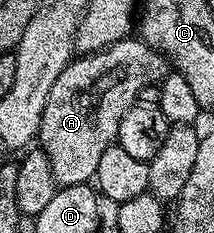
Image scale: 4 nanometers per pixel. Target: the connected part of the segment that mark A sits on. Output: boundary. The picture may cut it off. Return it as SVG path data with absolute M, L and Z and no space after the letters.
M125 39L69 61L50 89L38 136L57 186L86 185L95 178L102 151L116 141L122 115L137 104L143 88L164 80L164 64L164 54L139 39Z

